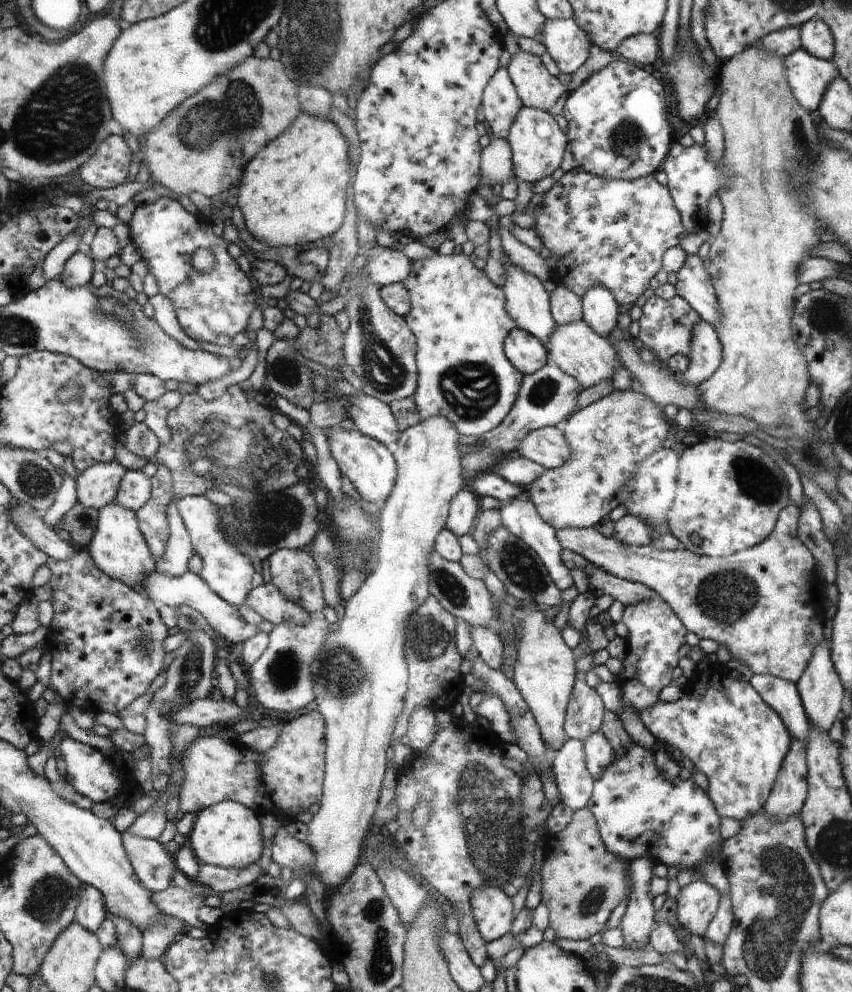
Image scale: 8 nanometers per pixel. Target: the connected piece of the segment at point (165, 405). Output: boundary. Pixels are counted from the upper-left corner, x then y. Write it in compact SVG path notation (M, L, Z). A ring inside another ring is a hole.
M171 391L159 400L148 401L145 404L144 410L148 415L146 422L148 422L150 429L152 428L152 430L160 436L163 445L173 440L173 433L168 425L168 414L170 414L170 411L174 408L181 406L184 398L180 392Z

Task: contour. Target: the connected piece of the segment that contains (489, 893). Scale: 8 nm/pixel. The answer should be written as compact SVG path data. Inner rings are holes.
M486 886L478 891L473 891L471 905L473 906L473 918L478 920L478 930L481 931L482 938L486 942L496 941L511 932L510 926L512 926L512 920L514 920L512 902L500 887Z

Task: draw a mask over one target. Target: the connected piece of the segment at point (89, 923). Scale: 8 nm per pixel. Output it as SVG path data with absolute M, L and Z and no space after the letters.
M84 884L81 905L76 912L77 921L98 933L102 924L111 916L105 895L93 885Z

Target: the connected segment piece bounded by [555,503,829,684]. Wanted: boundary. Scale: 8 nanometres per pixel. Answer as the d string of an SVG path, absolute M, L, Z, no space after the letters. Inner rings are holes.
M796 504L786 506L769 538L727 557L708 557L685 549L656 550L650 545L634 547L613 537L605 538L593 527L556 529L555 536L563 550L582 556L594 567L650 588L672 608L687 633L726 645L732 658L748 665L754 674L771 675L796 684L812 660L813 650L824 640L823 628L829 615L826 583L814 556L796 534L799 515Z

